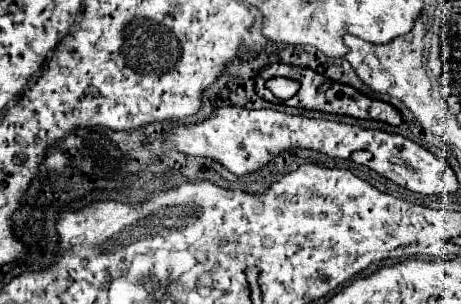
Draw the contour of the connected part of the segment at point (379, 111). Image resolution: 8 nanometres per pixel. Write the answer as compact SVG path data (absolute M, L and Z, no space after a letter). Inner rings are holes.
M273 63L273 65L265 65L261 69L261 73L257 75L257 81L255 81L255 93L265 99L265 101L271 101L271 103L283 103L283 105L291 105L291 107L303 107L303 109L315 109L315 111L323 111L323 113L337 113L337 115L349 115L349 117L357 117L357 119L375 119L375 121L383 121L383 123L389 123L389 125L401 125L401 115L399 111L385 103L385 101L379 101L379 99L371 99L363 93L359 93L357 89L349 87L349 85L343 85L343 83L335 83L307 67L295 67L295 65L285 65L285 63ZM271 77L287 77L287 79L295 79L301 83L301 89L297 95L293 95L291 99L283 101L283 99L277 99L267 87L265 87L265 81L271 79Z

